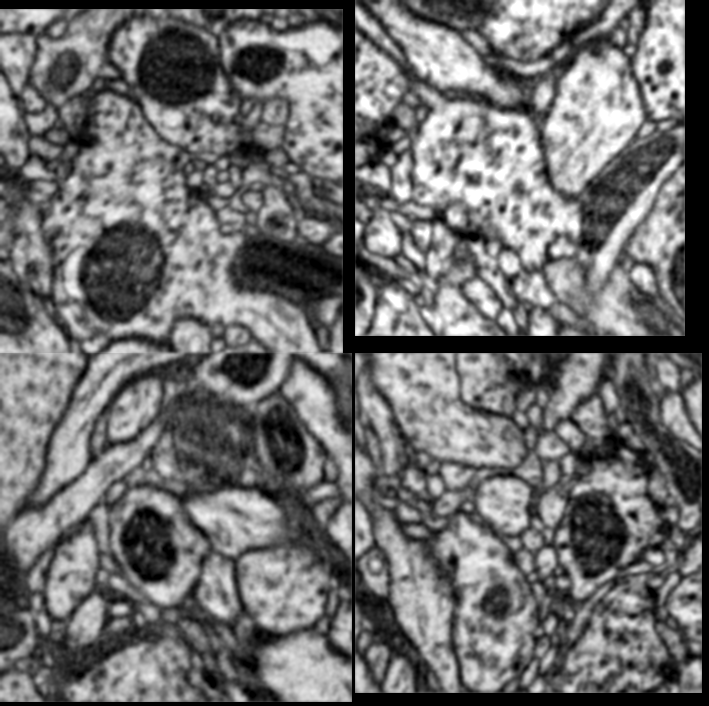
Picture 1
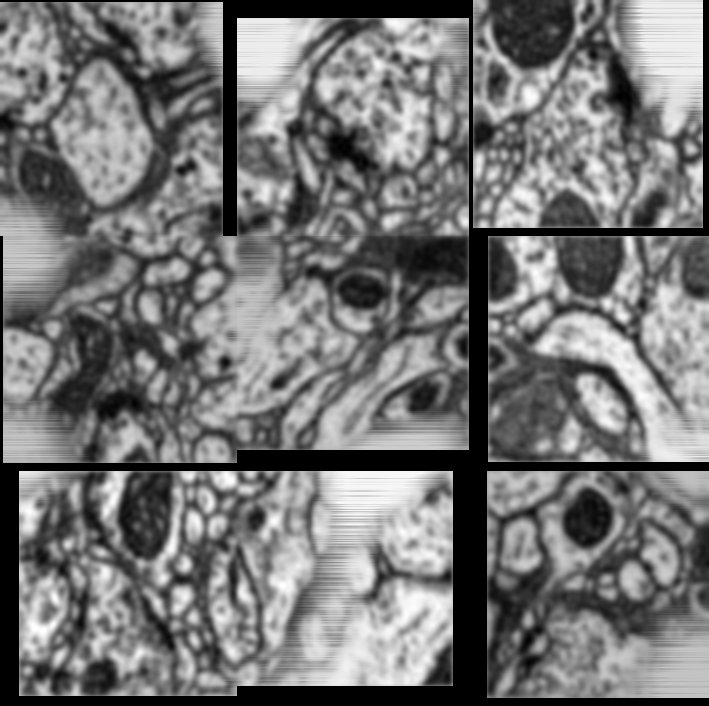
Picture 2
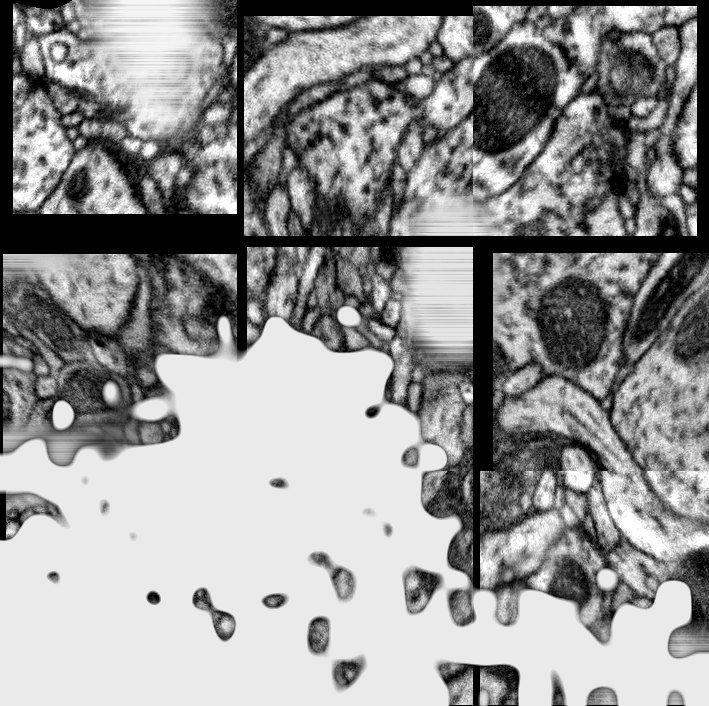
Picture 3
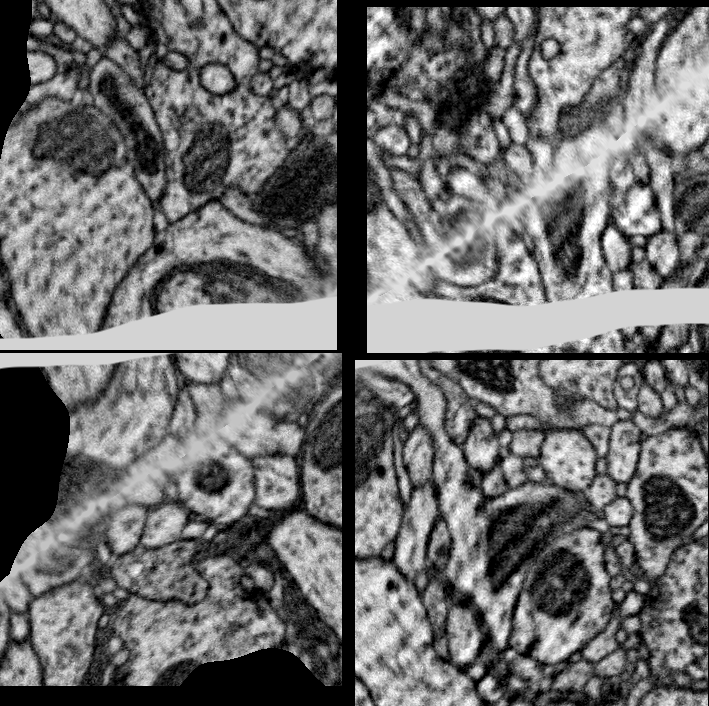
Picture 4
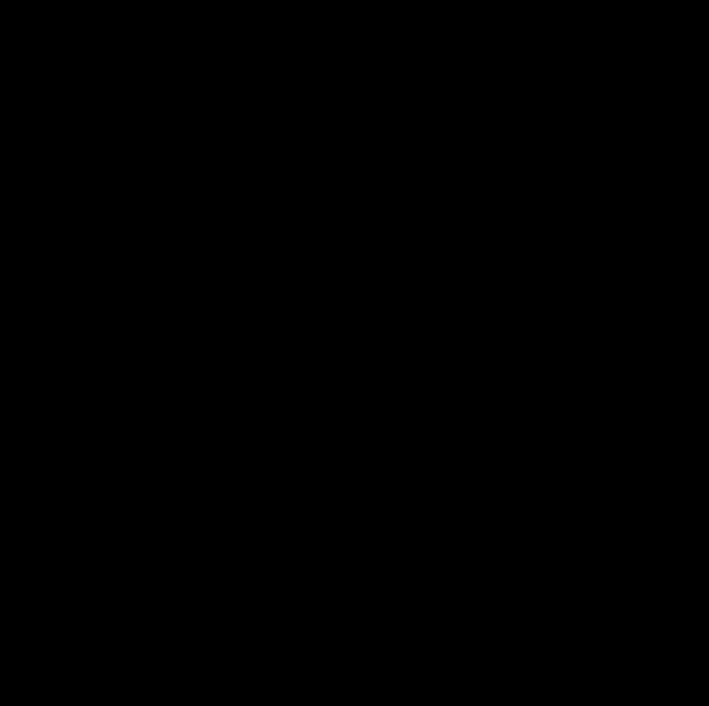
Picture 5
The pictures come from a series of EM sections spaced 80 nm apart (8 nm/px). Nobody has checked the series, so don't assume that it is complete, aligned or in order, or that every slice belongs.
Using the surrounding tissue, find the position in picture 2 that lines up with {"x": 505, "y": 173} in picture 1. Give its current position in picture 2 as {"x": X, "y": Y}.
{"x": 183, "y": 173}

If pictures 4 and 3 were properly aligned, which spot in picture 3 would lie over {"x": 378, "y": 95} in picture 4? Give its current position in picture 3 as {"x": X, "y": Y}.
{"x": 402, "y": 272}

